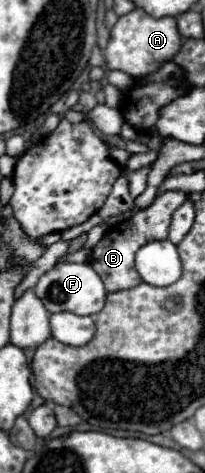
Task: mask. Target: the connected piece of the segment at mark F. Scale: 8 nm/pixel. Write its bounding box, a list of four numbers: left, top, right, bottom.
[34,263,106,315]

